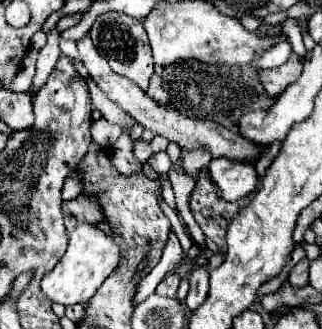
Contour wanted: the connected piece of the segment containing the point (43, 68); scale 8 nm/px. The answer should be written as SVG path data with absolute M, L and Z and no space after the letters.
M51 29L47 33L47 45L39 51L39 59L37 59L37 73L33 77L33 83L31 83L31 89L33 91L39 91L43 85L45 85L45 79L49 77L49 73L53 71L59 55L61 55L61 49L59 49L59 39L61 39L61 33L57 29Z

